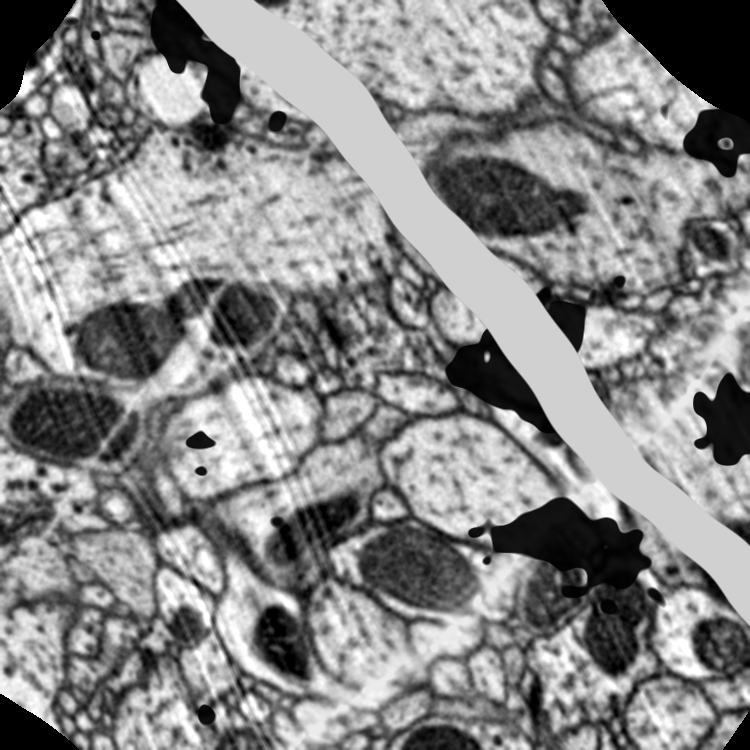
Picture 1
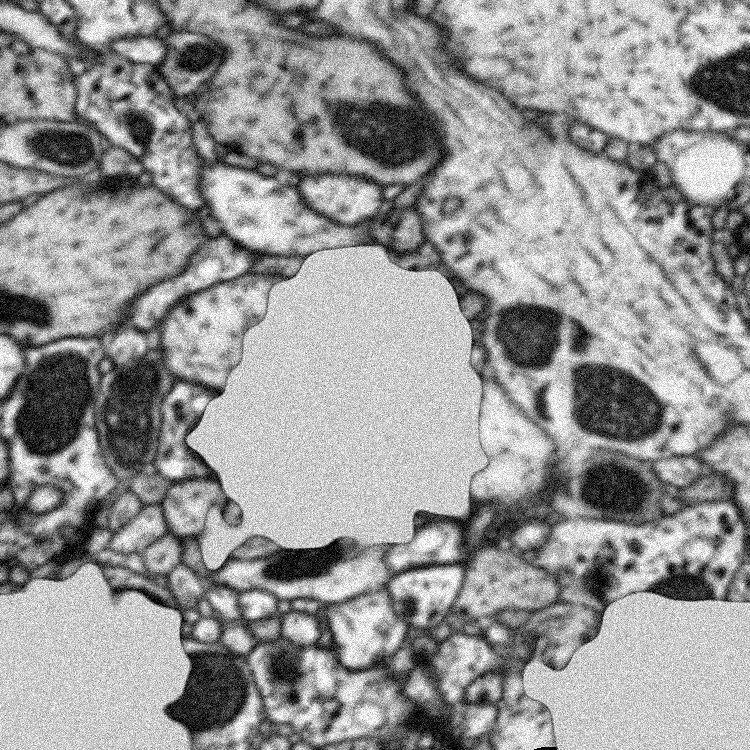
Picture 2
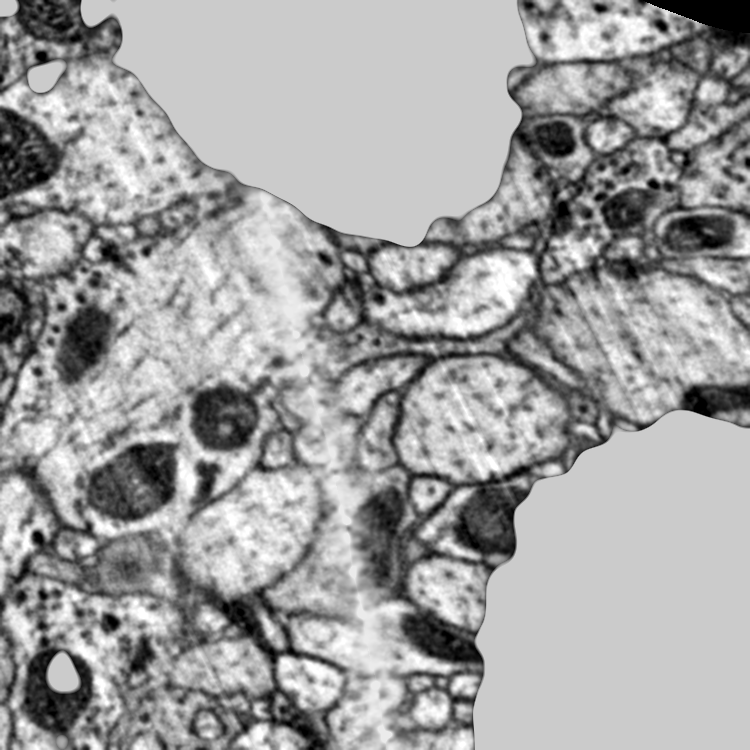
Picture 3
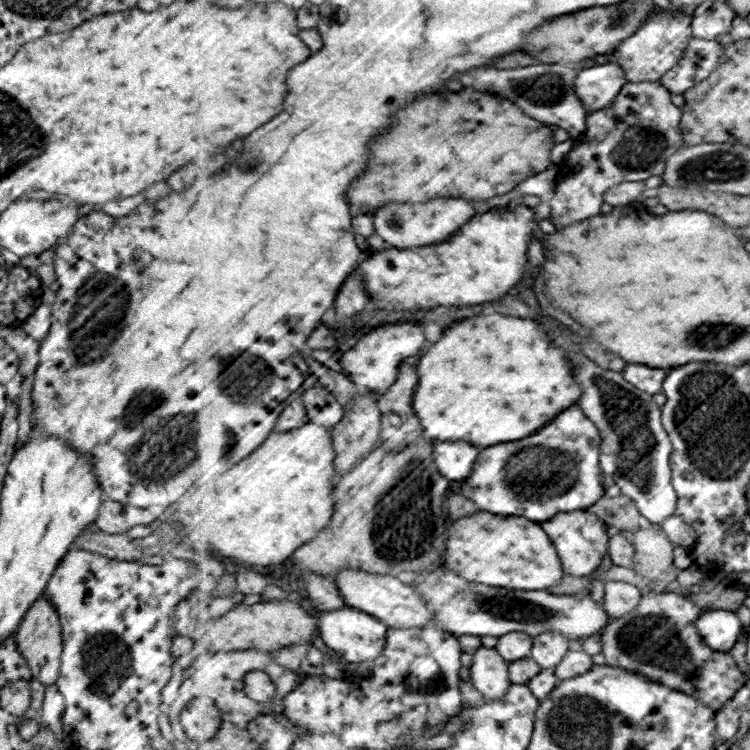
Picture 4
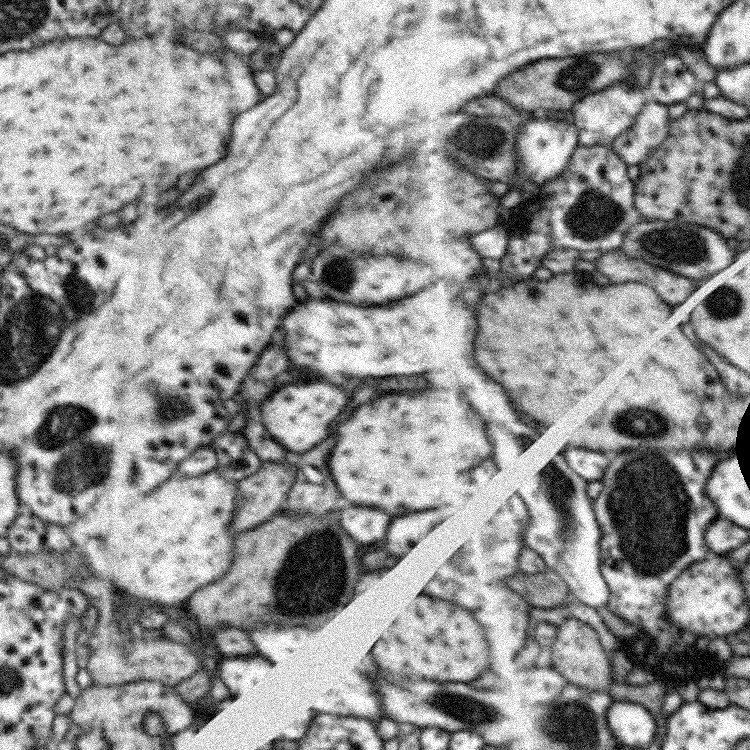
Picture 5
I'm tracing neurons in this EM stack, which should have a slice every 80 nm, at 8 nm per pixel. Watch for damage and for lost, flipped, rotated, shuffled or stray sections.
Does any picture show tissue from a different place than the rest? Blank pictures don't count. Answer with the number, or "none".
none

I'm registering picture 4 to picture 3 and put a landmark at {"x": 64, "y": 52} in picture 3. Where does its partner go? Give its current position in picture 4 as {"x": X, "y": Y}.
{"x": 51, "y": 29}

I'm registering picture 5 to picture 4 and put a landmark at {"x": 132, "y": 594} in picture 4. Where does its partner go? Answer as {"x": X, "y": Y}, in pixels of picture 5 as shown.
{"x": 34, "y": 618}

